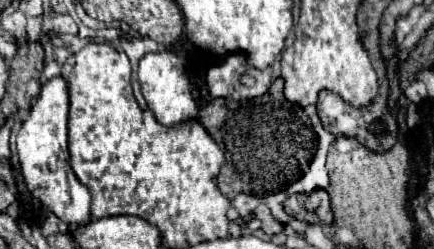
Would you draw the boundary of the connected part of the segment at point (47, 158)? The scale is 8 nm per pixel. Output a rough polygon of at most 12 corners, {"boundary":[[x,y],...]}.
{"boundary":[[41,86],[17,134],[29,192],[59,220],[91,222],[69,166],[69,88]]}

